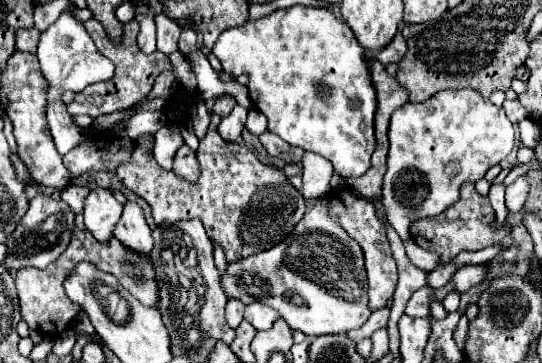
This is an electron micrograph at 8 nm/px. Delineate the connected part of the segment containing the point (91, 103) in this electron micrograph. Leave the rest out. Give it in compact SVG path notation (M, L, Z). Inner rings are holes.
M89 19L89 21L83 21L83 27L85 31L91 35L91 39L95 41L97 49L109 57L113 63L115 63L115 77L111 81L105 81L105 83L95 83L87 89L83 89L81 93L75 95L75 99L67 105L67 113L69 115L89 115L89 117L99 117L99 115L105 115L105 113L113 113L113 111L119 111L123 109L123 105L131 105L131 89L151 89L153 87L153 81L155 77L161 73L161 71L171 71L171 61L167 55L163 55L161 51L155 51L151 55L145 55L137 43L135 43L135 37L139 33L139 25L137 21L133 19L131 23L125 23L123 27L123 41L121 45L113 45L107 35L105 35L105 29L99 21L95 19Z

